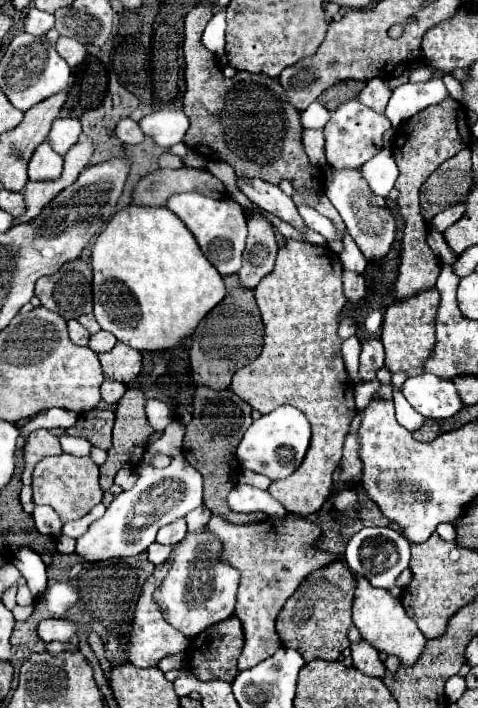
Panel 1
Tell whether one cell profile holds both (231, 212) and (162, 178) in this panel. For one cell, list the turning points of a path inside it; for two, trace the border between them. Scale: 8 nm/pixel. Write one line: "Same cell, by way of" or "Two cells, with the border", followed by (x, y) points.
Two cells, with the border (166, 206), (167, 201), (173, 195), (178, 195), (179, 193), (195, 192), (218, 200), (223, 200), (227, 197)

